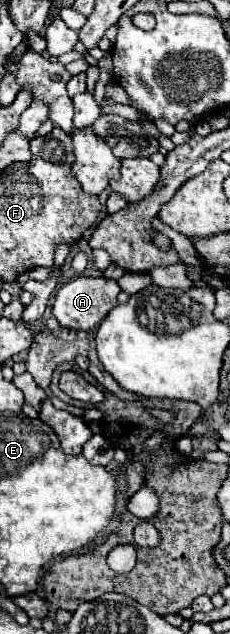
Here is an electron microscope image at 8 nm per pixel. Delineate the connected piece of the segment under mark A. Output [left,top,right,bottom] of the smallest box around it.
[53,277,119,331]

